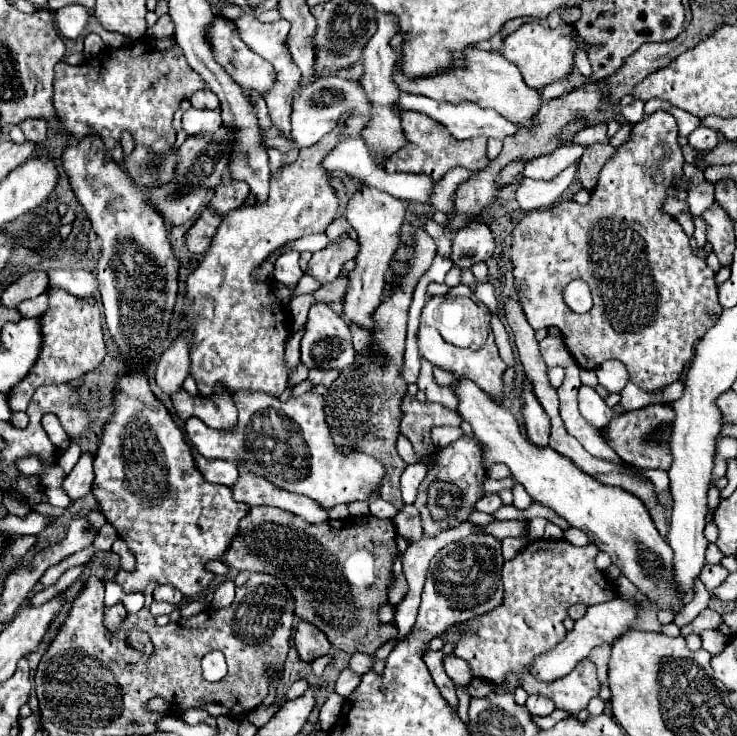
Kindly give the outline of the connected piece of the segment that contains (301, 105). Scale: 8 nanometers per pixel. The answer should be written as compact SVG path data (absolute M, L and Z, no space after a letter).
M322 76L318 80L314 80L312 84L306 84L300 92L300 96L294 100L294 108L292 108L292 116L290 116L290 134L284 136L284 132L280 128L276 128L274 124L268 130L260 130L262 134L262 146L268 148L276 148L280 154L290 152L292 148L310 148L314 146L324 134L328 134L328 130L334 130L336 120L340 118L340 114L344 110L352 110L352 118L348 120L348 126L344 126L344 134L360 134L362 128L368 122L370 116L370 102L368 98L364 98L364 90L358 82L346 80L342 76Z

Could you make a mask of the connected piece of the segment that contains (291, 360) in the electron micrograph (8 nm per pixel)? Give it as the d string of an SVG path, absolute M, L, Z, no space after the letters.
M296 332L296 334L292 334L286 340L286 364L288 364L288 372L292 372L296 368L296 364L300 362L300 338L302 338L302 332Z

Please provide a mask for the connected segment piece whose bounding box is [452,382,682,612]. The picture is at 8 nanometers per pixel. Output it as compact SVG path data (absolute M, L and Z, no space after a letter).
M458 382L452 386L460 400L460 416L472 426L472 434L482 444L482 468L488 470L492 464L506 464L524 484L526 492L542 506L554 510L570 526L580 528L598 550L606 552L612 562L622 570L622 574L646 594L656 608L682 610L682 596L676 594L672 586L672 548L658 534L644 502L634 494L608 486L584 474L572 460L556 454L552 448L536 448L522 434L514 416L498 402L490 400L488 394L478 390L474 382Z

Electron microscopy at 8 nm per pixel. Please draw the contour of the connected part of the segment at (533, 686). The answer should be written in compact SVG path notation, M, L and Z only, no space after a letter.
M584 659L574 668L572 674L560 678L560 682L548 682L548 686L540 686L540 682L528 682L524 690L528 694L542 694L554 700L556 708L576 716L588 706L590 698L598 696L600 692L596 672L595 664L589 659Z

